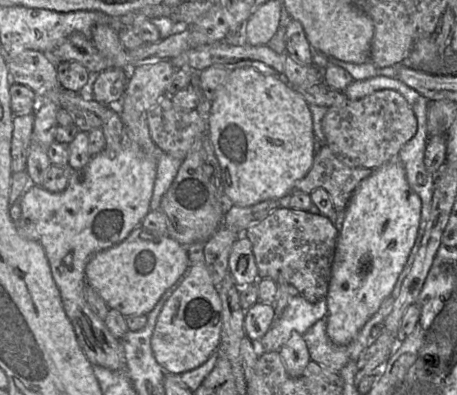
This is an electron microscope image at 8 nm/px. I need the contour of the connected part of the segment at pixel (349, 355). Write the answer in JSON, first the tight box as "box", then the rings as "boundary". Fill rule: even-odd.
{"box":[303,297,394,374],"boundary":[[[392,297],[386,298],[378,311],[365,323],[348,345],[334,344],[327,334],[326,317],[320,319],[303,335],[311,361],[335,374],[339,374],[349,361],[357,361],[371,342],[372,328],[383,324],[392,311],[394,301]]]}

